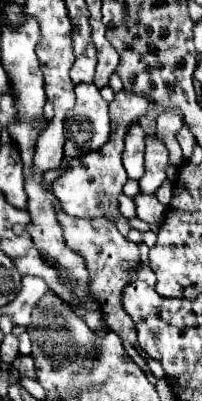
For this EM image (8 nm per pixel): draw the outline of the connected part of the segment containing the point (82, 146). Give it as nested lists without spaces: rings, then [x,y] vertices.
[[[94,83],[76,85],[76,105],[66,121],[66,157],[80,157],[100,149],[110,135],[108,103],[102,99]]]

